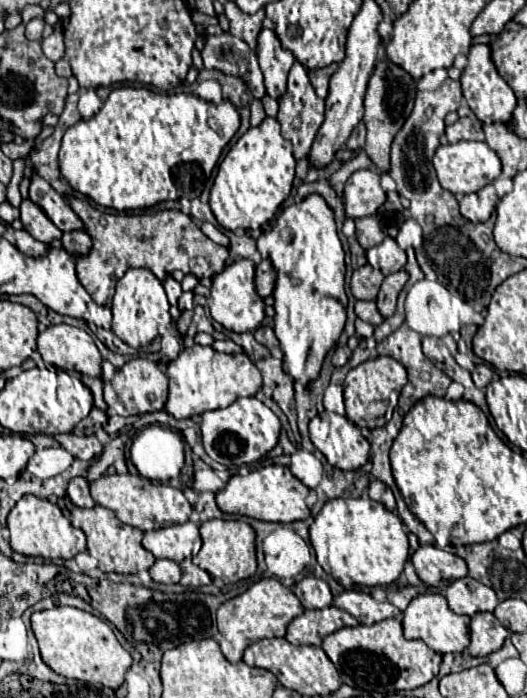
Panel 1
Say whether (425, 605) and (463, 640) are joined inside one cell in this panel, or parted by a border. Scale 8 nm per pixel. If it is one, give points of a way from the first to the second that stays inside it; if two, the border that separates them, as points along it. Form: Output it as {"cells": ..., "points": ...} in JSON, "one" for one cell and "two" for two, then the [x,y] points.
{"cells":"one","points":[[444,623]]}

